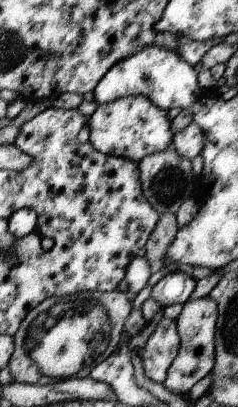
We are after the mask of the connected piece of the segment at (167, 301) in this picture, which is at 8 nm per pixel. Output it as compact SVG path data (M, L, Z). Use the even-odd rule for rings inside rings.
M172 272L152 287L150 297L160 303L163 308L184 305L195 291L196 282L197 280L187 273Z

